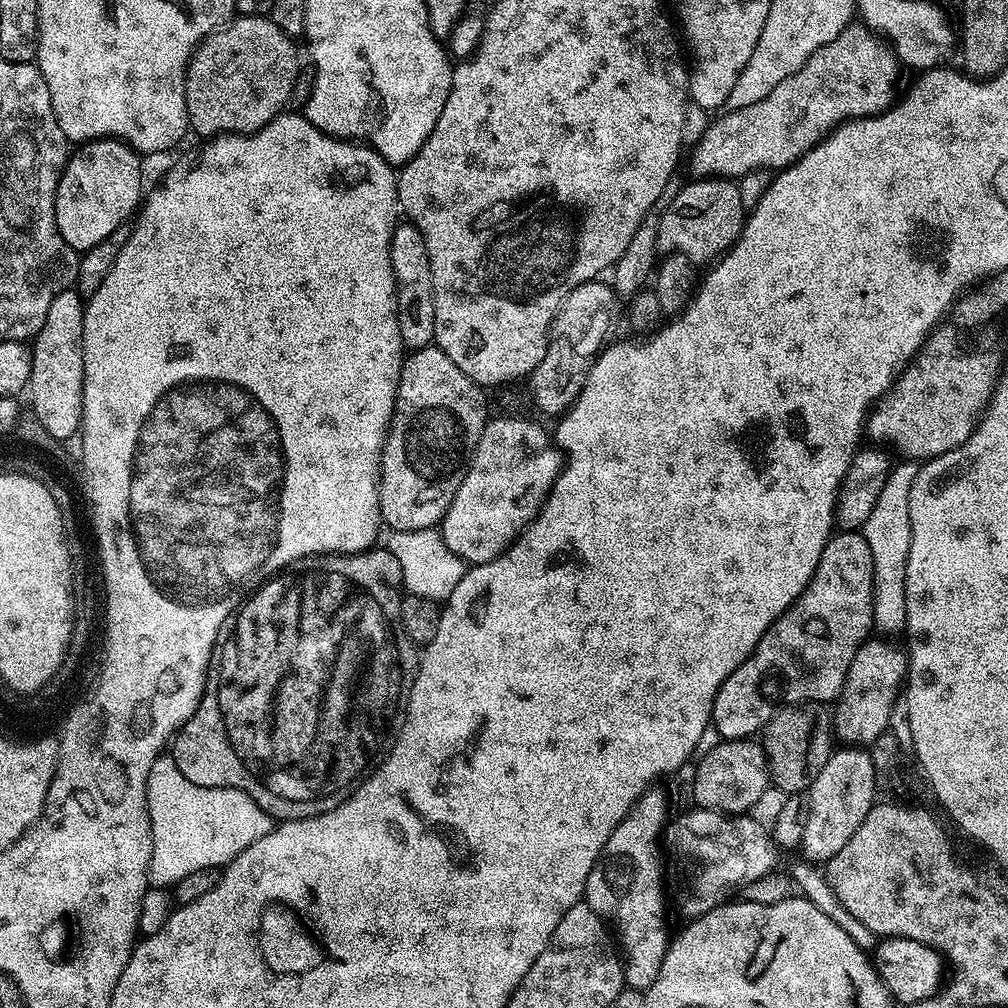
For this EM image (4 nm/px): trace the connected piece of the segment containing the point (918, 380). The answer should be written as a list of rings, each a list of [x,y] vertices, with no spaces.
[[[916,352],[904,364],[892,387],[876,400],[866,417],[866,436],[872,439],[869,441],[897,448],[904,455],[901,457],[912,462],[927,462],[966,442],[997,381],[988,380],[988,368],[972,372],[972,360],[956,360],[956,352],[936,356],[936,360],[928,352],[923,353]]]

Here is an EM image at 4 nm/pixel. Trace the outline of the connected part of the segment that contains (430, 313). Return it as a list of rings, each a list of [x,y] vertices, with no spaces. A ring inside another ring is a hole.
[[[397,223],[392,232],[390,262],[396,279],[396,317],[398,334],[402,334],[405,349],[429,347],[435,341],[434,334],[434,278],[430,274],[430,254],[426,250],[426,238],[411,224]]]

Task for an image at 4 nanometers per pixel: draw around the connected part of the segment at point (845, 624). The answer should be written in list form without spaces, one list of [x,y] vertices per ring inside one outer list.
[[[840,530],[829,536],[822,558],[818,558],[818,566],[802,594],[764,631],[751,657],[739,664],[722,682],[712,703],[712,724],[721,737],[744,738],[749,735],[747,712],[752,696],[773,696],[784,702],[835,701],[850,670],[850,662],[854,662],[854,654],[869,639],[873,627],[873,574],[874,558],[870,558],[870,546],[863,531]]]

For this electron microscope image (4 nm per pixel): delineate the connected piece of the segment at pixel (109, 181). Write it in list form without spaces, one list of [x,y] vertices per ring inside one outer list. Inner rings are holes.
[[[90,140],[71,153],[68,165],[58,182],[54,214],[62,238],[77,253],[83,254],[102,242],[114,230],[133,219],[142,203],[140,160],[122,140]],[[140,159],[140,160],[139,160]],[[129,219],[129,220],[128,220]]]

